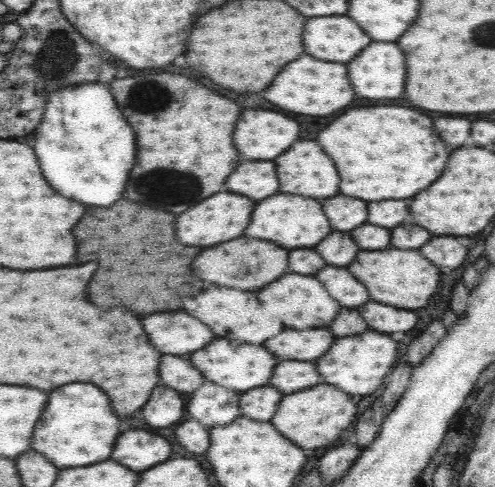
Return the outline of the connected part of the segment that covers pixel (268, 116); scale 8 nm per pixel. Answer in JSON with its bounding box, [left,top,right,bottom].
[232,110,298,160]

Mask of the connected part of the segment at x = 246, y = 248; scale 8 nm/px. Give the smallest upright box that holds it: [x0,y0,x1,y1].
[190,236,288,292]

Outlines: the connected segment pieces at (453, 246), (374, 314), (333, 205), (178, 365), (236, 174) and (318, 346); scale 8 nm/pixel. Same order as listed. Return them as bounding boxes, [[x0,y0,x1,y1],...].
[[418,238,466,268],[356,302,416,334],[322,196,366,232],[158,356,202,392],[226,162,278,200],[264,330,334,362]]

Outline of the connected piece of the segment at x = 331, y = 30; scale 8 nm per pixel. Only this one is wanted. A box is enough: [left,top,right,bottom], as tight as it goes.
[302,16,370,62]

